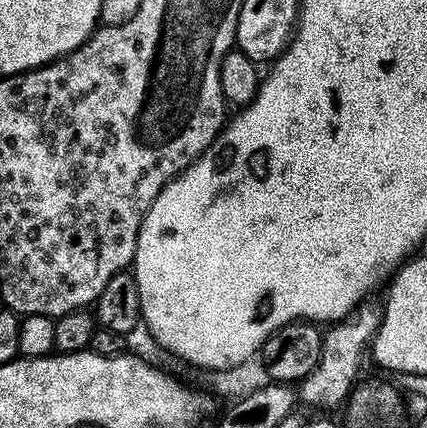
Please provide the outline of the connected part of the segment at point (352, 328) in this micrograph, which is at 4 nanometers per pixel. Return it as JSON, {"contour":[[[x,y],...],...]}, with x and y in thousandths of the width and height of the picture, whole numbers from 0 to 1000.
{"contour":[[[855,706],[834,713],[820,734],[810,734],[803,748],[785,750],[770,776],[761,773],[749,787],[754,818],[745,836],[745,855],[717,874],[717,883],[698,900],[698,935],[705,946],[733,958],[747,953],[787,953],[813,937],[822,914],[838,895],[834,876],[843,869],[843,848],[864,820],[871,787],[890,769],[890,755],[899,741],[897,717],[888,708]]]}

